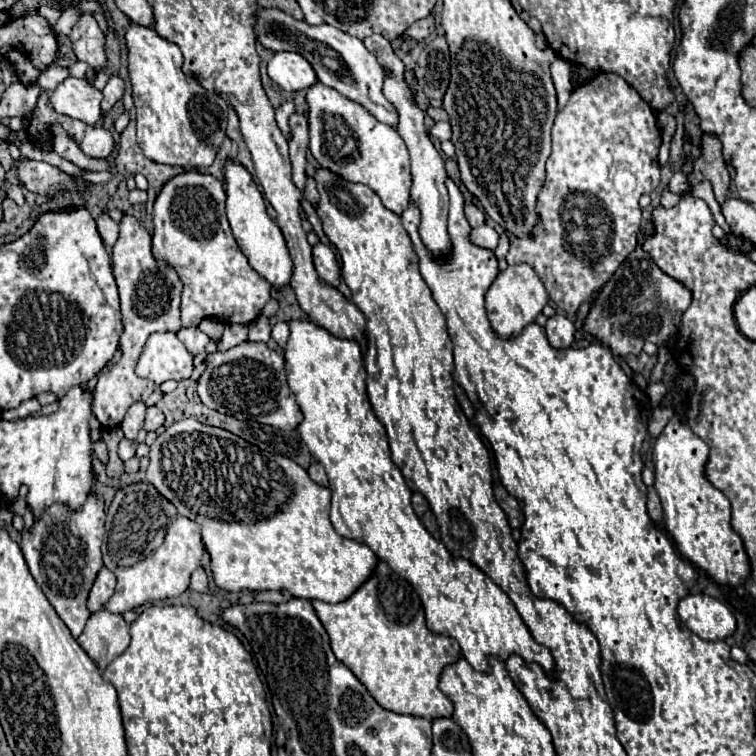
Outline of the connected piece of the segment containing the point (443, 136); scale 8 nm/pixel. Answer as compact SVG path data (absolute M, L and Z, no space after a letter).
M435 122L431 126L431 136L437 138L439 142L449 140L451 138L451 126L449 126L449 122Z

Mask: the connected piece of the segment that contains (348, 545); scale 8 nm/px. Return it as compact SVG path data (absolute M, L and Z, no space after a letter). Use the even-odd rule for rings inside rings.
M195 418L179 420L169 426L151 446L151 464L147 480L175 504L179 514L201 526L203 544L211 554L211 570L215 584L229 592L261 592L277 590L293 598L343 602L347 600L375 570L377 556L369 546L341 538L329 520L331 490L315 484L307 470L285 456L269 454L243 438L213 426L205 426Z

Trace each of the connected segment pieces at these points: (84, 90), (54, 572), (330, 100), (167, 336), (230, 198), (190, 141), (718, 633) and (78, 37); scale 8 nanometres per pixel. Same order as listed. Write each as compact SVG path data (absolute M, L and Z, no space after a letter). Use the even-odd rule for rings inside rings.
M67 78L55 88L51 96L51 106L59 114L81 120L85 124L97 124L103 118L101 102L103 92L89 84L87 80L79 78Z
M89 492L87 502L73 510L63 504L49 506L29 530L21 532L21 550L31 570L31 576L71 630L73 638L79 638L91 612L87 610L87 594L95 574L103 568L101 542L105 536L105 500Z
M317 82L307 92L309 104L309 138L311 138L311 154L325 170L339 174L343 180L351 184L369 186L379 198L383 206L403 214L409 206L409 188L411 188L411 172L409 172L409 154L403 138L391 128L377 122L363 106L351 102L341 96L337 90L323 86Z
M173 332L151 334L135 372L141 378L153 380L157 386L165 380L183 380L193 372L193 354Z
M233 162L225 164L225 192L227 192L227 218L229 218L233 236L241 246L243 254L247 256L251 268L261 278L265 278L275 290L283 290L285 286L289 286L291 274L293 274L291 254L287 250L283 232L265 212L265 200L257 184L241 164L233 164Z
M131 22L125 42L129 48L129 76L131 76L131 88L135 98L135 110L137 110L137 142L147 158L159 164L169 166L181 166L185 170L205 170L213 164L223 140L225 140L225 128L227 128L227 102L215 94L199 86L195 78L187 78L181 72L181 50L163 40L155 30L143 28Z
M689 594L679 606L681 622L703 640L725 640L737 628L735 616L727 606L707 594Z
M83 14L71 32L73 52L79 60L87 62L95 72L105 66L105 34L99 30L93 14Z

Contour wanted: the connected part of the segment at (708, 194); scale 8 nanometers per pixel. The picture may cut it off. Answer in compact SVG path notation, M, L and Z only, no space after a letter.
M701 180L697 186L691 186L691 188L687 188L681 196L689 196L689 194L695 194L697 198L703 198L709 206L711 206L711 210L713 210L713 214L715 214L715 220L717 220L717 224L729 234L731 232L731 228L727 226L727 222L725 222L725 218L723 218L723 214L721 214L721 208L719 208L719 204L717 204L717 200L715 200L715 196L713 196L713 188L711 188L711 184L707 182L707 180Z

